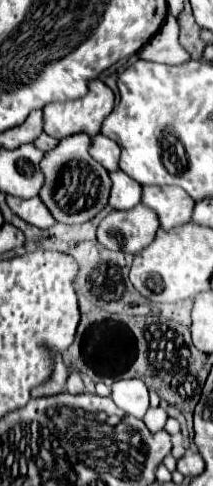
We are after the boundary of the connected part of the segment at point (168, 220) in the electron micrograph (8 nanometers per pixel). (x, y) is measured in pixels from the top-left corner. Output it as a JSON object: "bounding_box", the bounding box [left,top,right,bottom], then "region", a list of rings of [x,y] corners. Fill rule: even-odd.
{"bounding_box":[143,186,195,230],"region":[[[143,186],[143,204],[157,212],[165,230],[191,222],[195,208],[195,200],[179,186]]]}

